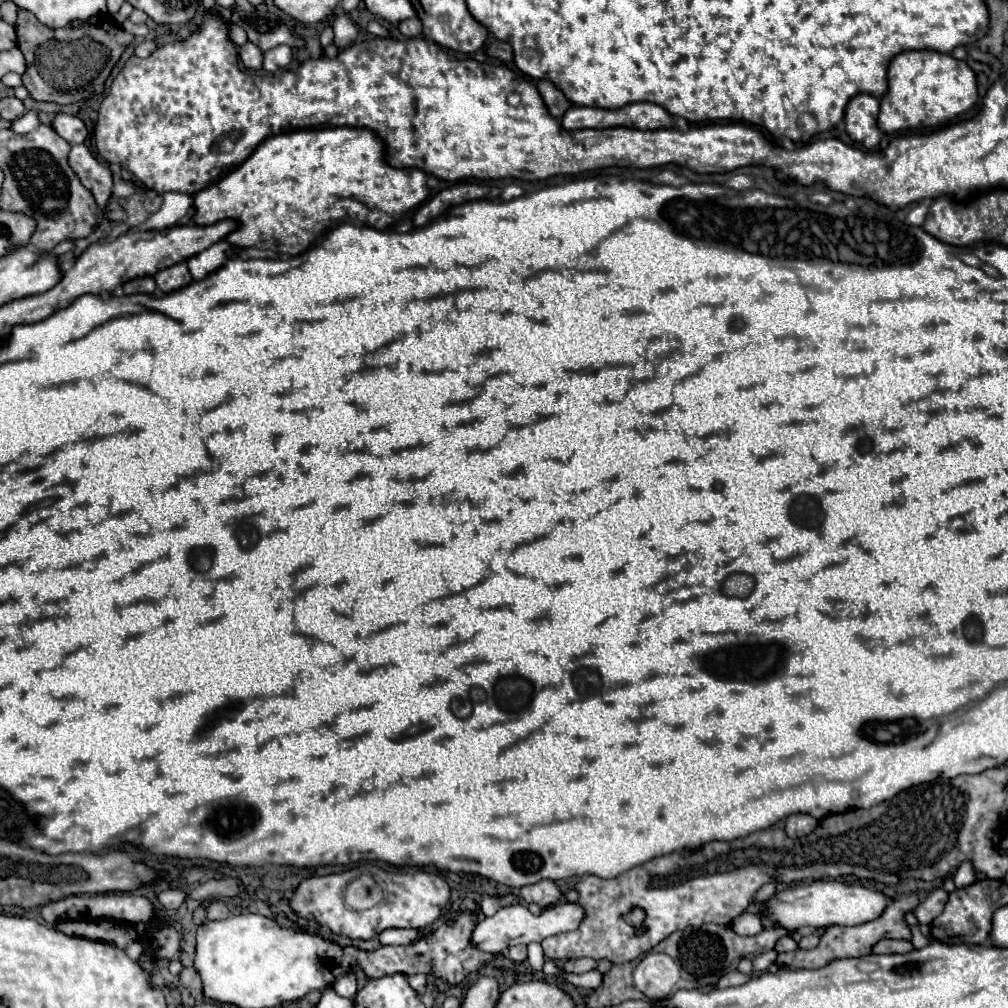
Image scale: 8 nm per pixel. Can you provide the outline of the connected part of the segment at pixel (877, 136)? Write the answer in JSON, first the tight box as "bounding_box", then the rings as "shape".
{"bounding_box":[844,93,882,149],"shape":[[[860,93],[852,97],[846,107],[844,123],[846,123],[848,135],[868,149],[878,147],[882,139],[882,131],[876,125],[878,107],[880,107],[878,97],[868,95],[868,93]]]}

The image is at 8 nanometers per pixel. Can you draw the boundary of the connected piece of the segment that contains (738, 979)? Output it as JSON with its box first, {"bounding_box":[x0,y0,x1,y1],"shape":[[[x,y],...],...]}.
{"bounding_box":[717,970,753,988],"shape":[[[738,970],[730,971],[723,975],[717,983],[718,988],[730,987],[730,986],[739,986],[747,981],[749,981],[753,976],[753,973],[748,975],[740,973]]]}

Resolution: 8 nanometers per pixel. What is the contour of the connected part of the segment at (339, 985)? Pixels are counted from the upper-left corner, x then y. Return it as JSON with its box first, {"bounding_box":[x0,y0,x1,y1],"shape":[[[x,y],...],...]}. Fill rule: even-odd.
{"bounding_box":[334,973,358,999],"shape":[[[348,973],[348,975],[342,975],[336,979],[334,983],[334,989],[336,993],[340,993],[340,997],[348,997],[348,999],[354,999],[358,987],[356,987],[356,975],[354,973]]]}

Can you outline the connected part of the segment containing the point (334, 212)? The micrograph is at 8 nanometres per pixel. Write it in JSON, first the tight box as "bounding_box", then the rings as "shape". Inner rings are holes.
{"bounding_box":[194,127,428,255],"shape":[[[336,127],[336,129],[312,129],[312,131],[290,131],[276,137],[264,139],[254,153],[234,171],[224,175],[216,185],[210,185],[196,195],[194,201],[194,223],[212,225],[220,219],[234,219],[236,229],[226,237],[236,247],[258,247],[272,249],[288,255],[304,253],[332,223],[344,219],[348,223],[364,223],[378,231],[388,229],[400,221],[408,211],[416,209],[428,197],[426,173],[420,169],[396,169],[384,159],[384,145],[370,129]]]}

